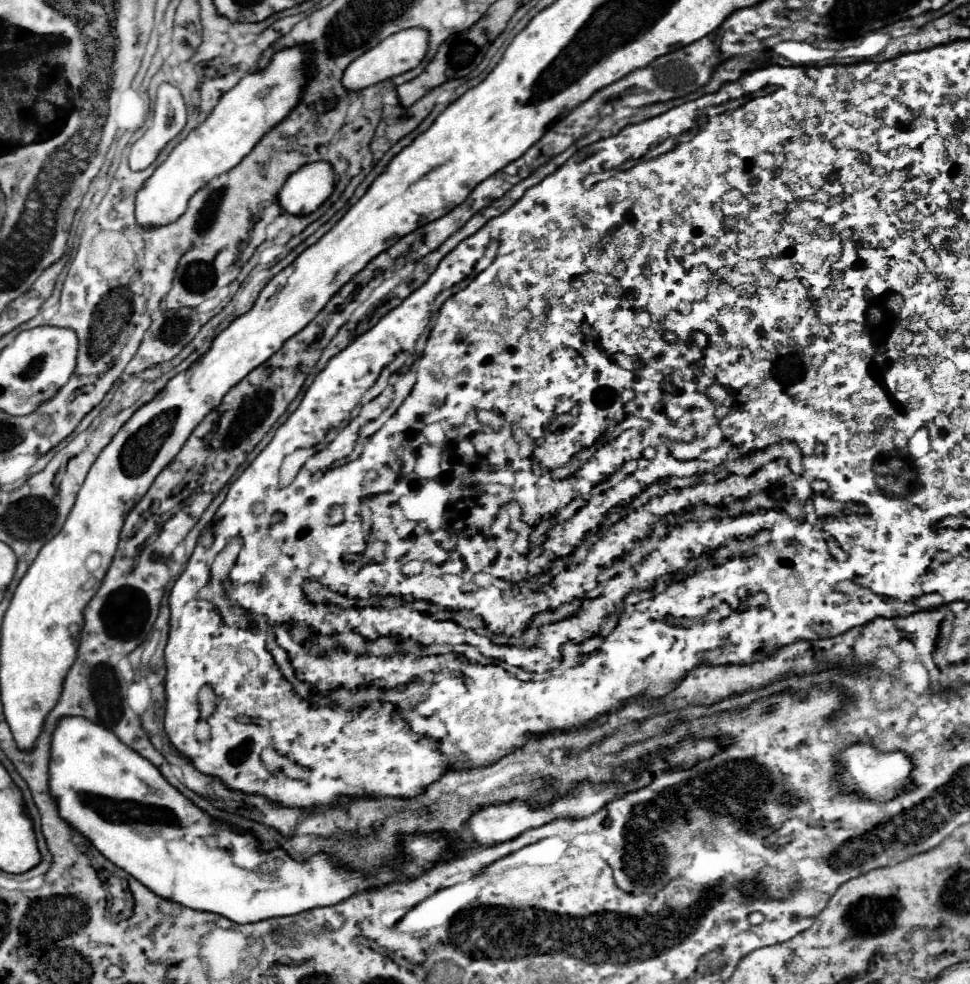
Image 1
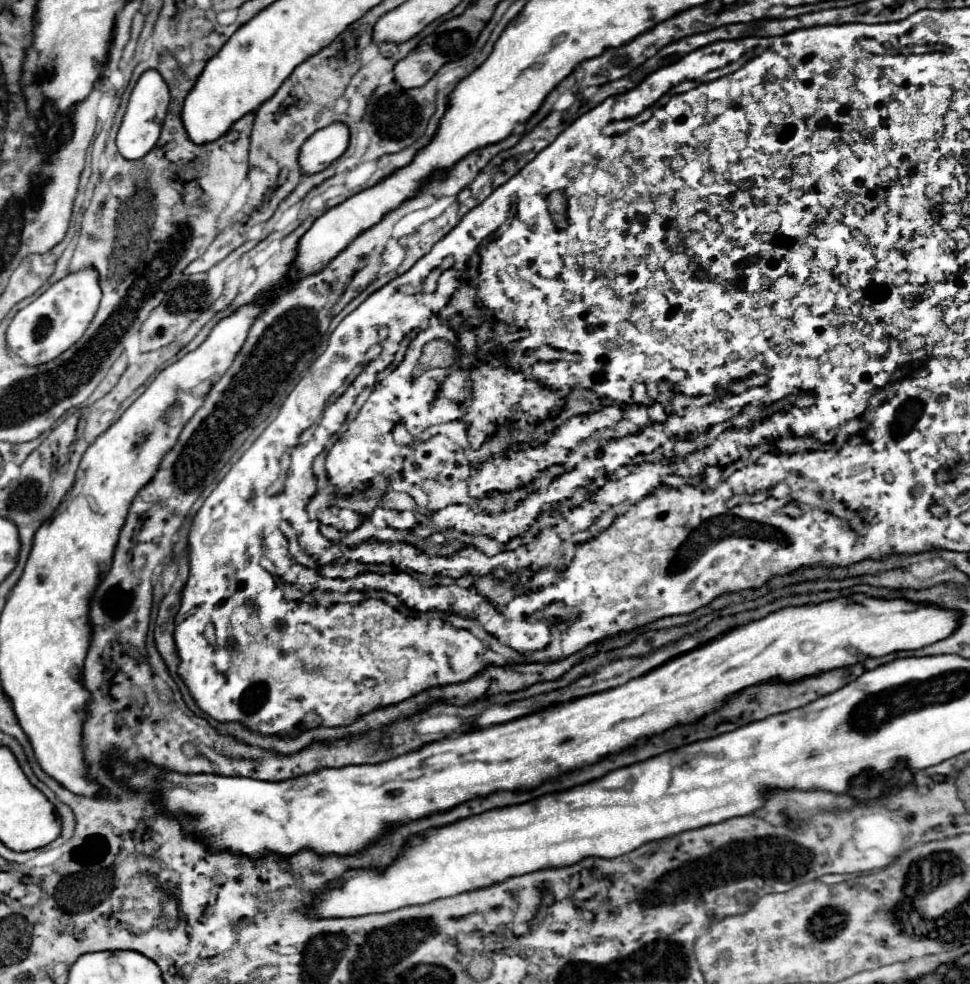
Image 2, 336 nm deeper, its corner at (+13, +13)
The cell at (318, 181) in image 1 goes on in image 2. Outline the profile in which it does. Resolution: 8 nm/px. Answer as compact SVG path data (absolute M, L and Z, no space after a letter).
M335 122L317 130L303 146L299 154L299 166L303 174L317 174L337 160L349 144L349 130L345 124Z

